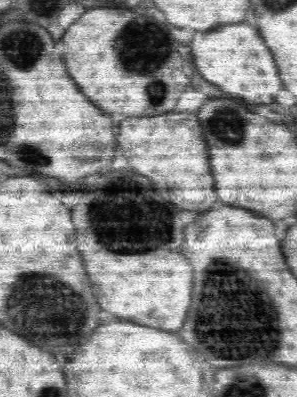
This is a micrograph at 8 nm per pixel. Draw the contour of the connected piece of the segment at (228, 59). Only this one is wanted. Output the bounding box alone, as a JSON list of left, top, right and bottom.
[191,22,281,106]

